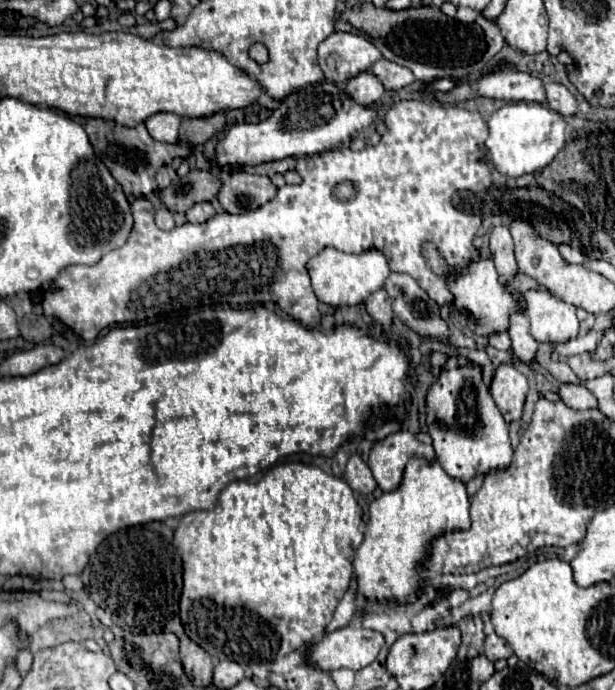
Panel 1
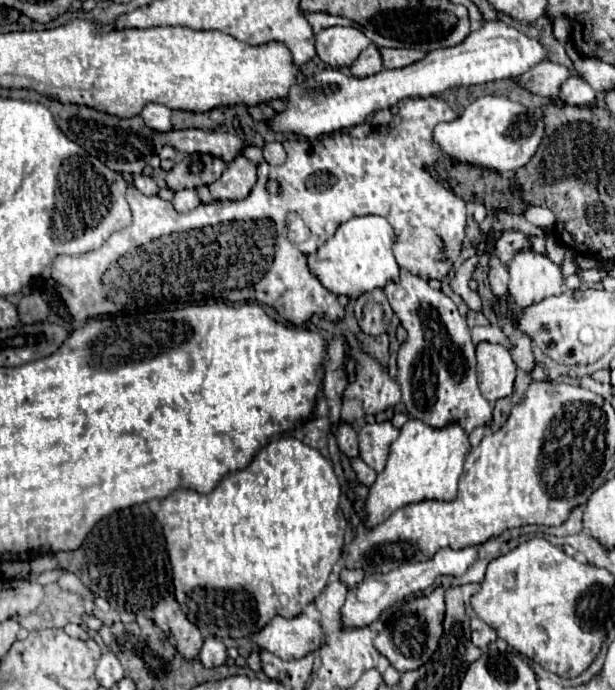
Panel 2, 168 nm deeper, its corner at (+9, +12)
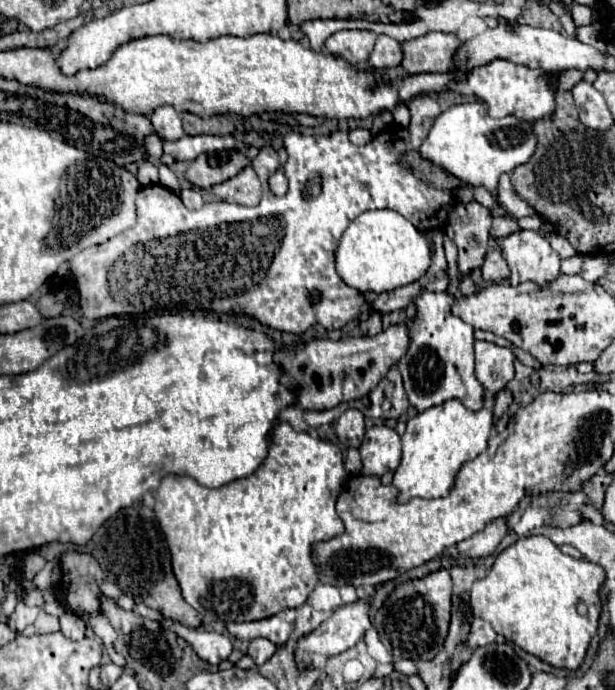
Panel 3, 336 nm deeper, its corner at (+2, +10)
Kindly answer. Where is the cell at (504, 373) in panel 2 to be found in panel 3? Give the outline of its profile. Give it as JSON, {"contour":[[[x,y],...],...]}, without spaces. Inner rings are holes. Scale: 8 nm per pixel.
{"contour":[[[475,342],[475,376],[487,394],[497,394],[507,388],[515,376],[515,354],[511,348],[501,348],[491,342]]]}

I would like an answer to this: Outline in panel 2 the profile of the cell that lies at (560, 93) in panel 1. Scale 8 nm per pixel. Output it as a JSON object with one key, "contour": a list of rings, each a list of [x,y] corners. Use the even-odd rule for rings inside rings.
{"contour":[[[574,76],[562,84],[558,98],[564,104],[572,104],[572,106],[580,106],[580,108],[590,108],[596,104],[594,88],[590,88],[590,84],[584,82],[582,78],[574,78]]]}

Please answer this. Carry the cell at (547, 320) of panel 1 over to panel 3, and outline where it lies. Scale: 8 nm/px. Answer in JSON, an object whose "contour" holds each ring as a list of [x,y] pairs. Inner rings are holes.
{"contour":[[[521,230],[507,238],[491,240],[491,246],[501,246],[511,268],[511,286],[519,286],[519,282],[543,286],[543,282],[551,282],[551,278],[559,278],[561,274],[559,254],[537,232]]]}

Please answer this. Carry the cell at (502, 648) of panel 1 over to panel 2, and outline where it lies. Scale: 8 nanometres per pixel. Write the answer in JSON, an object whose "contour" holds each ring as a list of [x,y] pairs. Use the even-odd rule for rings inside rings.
{"contour":[[[472,618],[472,642],[478,648],[484,648],[494,640],[496,640],[496,632],[488,624],[484,624],[480,618]]]}

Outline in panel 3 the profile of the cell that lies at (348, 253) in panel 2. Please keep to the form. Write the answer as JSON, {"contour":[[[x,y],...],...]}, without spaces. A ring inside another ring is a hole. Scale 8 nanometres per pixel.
{"contour":[[[369,210],[359,214],[343,232],[335,252],[335,266],[341,280],[359,292],[391,292],[419,280],[431,264],[431,250],[425,234],[395,210]]]}

